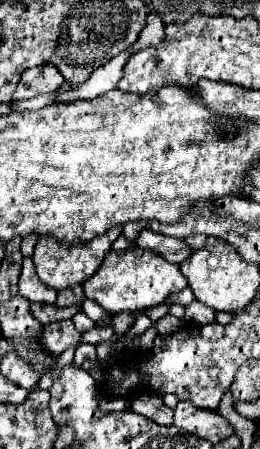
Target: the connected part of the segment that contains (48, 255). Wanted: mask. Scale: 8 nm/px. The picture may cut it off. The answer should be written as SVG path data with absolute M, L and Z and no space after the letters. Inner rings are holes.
M116 225L112 227L108 233L100 235L100 237L94 237L92 241L88 243L82 243L82 245L60 245L60 241L54 241L52 237L40 237L36 247L34 247L34 265L36 265L36 273L38 277L52 289L66 289L66 287L72 287L72 285L80 285L84 283L88 277L92 277L98 267L102 265L106 253L112 249L112 243L120 237L122 233L122 225Z

